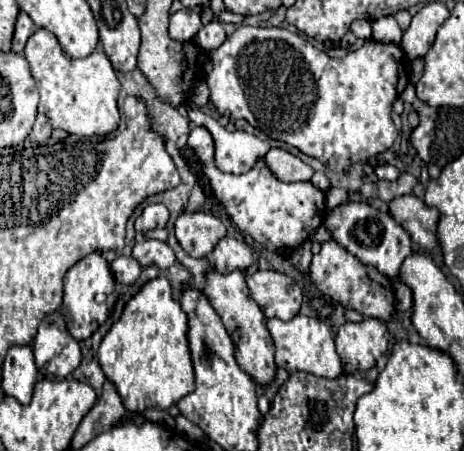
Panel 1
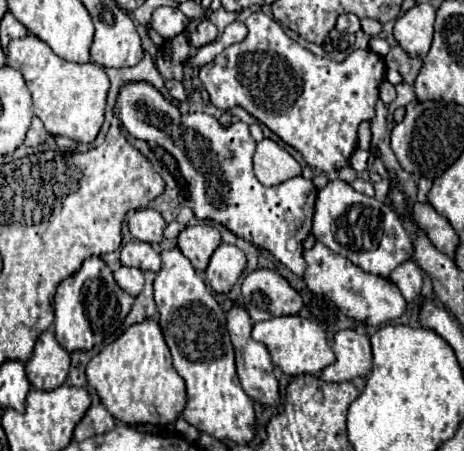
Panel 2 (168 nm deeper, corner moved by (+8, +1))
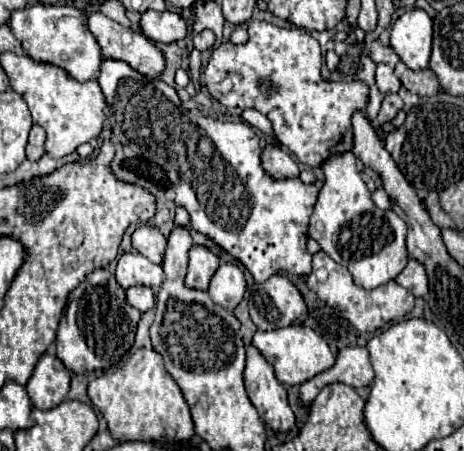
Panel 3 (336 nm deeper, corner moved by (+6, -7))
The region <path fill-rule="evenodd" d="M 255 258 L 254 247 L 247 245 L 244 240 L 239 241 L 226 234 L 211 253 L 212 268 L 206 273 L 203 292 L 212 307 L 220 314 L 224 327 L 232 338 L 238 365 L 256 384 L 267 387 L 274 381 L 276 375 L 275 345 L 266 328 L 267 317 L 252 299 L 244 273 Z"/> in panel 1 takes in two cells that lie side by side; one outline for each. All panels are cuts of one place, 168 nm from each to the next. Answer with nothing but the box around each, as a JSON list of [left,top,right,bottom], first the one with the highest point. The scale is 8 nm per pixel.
[[210,234,255,274],[204,267,276,386]]

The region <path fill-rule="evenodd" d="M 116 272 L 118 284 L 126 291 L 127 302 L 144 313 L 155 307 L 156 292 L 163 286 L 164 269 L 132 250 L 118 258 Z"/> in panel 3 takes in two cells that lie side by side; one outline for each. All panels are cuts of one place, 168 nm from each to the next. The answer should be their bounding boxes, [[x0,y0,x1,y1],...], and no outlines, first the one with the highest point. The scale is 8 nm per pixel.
[[114,252,165,292],[125,286,156,313]]

